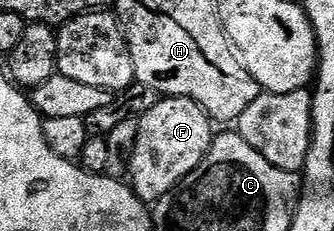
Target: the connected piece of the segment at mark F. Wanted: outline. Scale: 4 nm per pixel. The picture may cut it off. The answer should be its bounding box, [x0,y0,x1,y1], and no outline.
[129,96,213,204]

